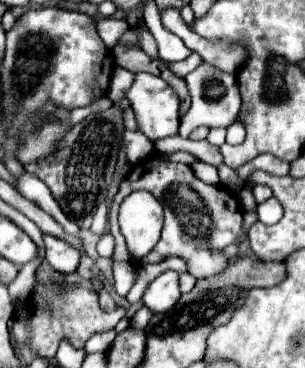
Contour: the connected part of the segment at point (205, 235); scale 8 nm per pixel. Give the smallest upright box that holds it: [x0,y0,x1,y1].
[109,158,243,280]

